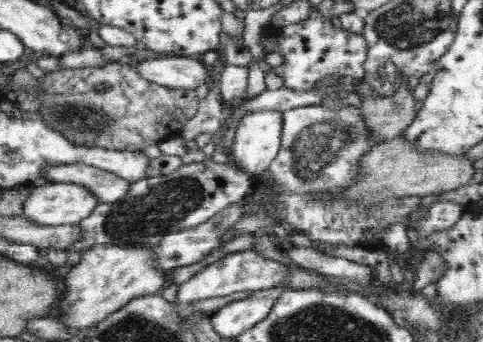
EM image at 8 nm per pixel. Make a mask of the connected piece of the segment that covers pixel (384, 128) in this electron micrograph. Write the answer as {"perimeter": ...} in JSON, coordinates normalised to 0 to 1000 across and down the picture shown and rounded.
{"perimeter":[[[855,275],[832,292],[812,292],[807,281],[783,289],[749,289],[749,336],[766,395],[783,415],[828,401],[832,386],[865,339],[857,322],[861,295]]]}

